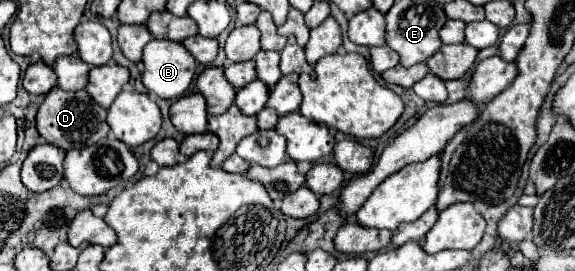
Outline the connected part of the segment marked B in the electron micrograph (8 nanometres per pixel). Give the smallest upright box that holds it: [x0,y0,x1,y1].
[142,40,196,98]

